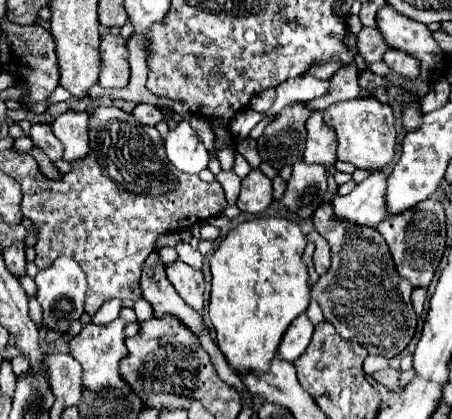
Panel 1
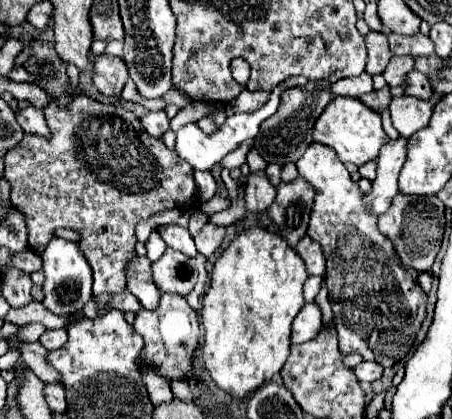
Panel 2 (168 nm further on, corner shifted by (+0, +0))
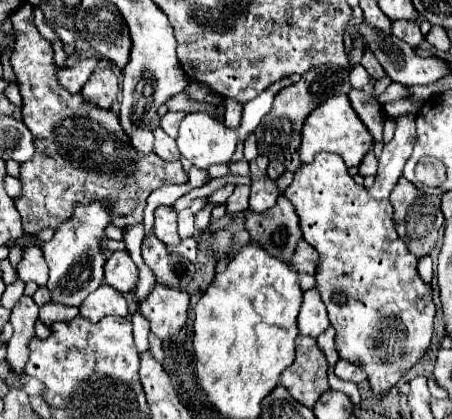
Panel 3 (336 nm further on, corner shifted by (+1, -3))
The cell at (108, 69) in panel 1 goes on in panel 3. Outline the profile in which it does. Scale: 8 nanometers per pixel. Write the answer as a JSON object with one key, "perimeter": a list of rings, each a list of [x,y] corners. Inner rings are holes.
{"perimeter":[[[97,67],[91,73],[89,81],[83,85],[81,97],[89,105],[95,105],[101,109],[111,109],[111,105],[117,99],[117,91],[119,91],[119,81],[117,81],[117,75],[113,73],[113,69]]]}

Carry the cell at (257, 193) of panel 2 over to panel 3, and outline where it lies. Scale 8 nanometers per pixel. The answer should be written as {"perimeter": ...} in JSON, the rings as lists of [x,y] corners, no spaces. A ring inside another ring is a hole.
{"perimeter":[[[261,155],[251,161],[251,181],[253,183],[251,183],[249,209],[255,213],[263,213],[269,207],[273,207],[277,203],[277,197],[281,195],[277,183],[267,177],[267,165],[269,165],[269,159]]]}

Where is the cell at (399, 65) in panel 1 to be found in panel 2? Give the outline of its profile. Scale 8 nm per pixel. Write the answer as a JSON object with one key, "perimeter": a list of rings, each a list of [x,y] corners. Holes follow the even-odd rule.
{"perimeter":[[[388,34],[392,56],[410,56],[410,58],[422,58],[434,54],[434,42],[424,36],[400,36],[400,34]]]}

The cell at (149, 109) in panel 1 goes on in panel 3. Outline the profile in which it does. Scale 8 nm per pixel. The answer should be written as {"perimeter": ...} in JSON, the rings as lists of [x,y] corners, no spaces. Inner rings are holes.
{"perimeter":[[[161,127],[153,129],[155,133],[155,153],[165,159],[165,161],[179,161],[179,149],[177,149],[177,143],[175,139],[171,139]]]}

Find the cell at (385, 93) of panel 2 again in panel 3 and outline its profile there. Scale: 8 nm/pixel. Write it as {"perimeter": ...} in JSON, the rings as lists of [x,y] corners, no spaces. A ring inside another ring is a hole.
{"perimeter":[[[351,89],[349,91],[349,101],[355,109],[355,113],[359,115],[359,119],[363,121],[363,125],[367,127],[367,131],[373,135],[373,141],[379,143],[383,137],[383,113],[381,113],[381,105],[377,103],[377,99],[369,93],[365,93],[363,89]]]}

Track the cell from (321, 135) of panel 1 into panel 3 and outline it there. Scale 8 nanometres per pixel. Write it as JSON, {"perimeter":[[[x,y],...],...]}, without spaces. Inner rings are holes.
{"perimeter":[[[319,153],[313,163],[301,165],[293,183],[283,193],[299,215],[299,227],[303,239],[317,249],[317,291],[327,307],[331,327],[337,331],[335,345],[339,357],[359,365],[367,373],[369,389],[385,397],[399,379],[427,353],[433,337],[435,305],[431,299],[431,285],[423,283],[417,273],[417,257],[409,253],[405,241],[397,235],[393,223],[391,203],[377,201],[367,195],[363,185],[357,185],[347,173],[347,167],[339,155]]]}

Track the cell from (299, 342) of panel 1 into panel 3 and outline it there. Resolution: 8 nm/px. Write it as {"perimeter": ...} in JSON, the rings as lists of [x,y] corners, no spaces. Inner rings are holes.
{"perimeter":[[[309,289],[303,293],[303,305],[299,311],[299,333],[309,335],[309,337],[319,337],[327,327],[327,311],[323,301],[319,299],[317,289]]]}

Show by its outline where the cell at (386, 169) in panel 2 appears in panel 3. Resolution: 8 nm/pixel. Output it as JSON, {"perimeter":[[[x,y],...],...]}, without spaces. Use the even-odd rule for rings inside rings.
{"perimeter":[[[407,113],[397,117],[397,129],[395,137],[389,145],[385,145],[381,159],[379,159],[379,169],[375,175],[375,183],[367,189],[367,193],[373,199],[387,199],[403,173],[403,167],[413,151],[415,145],[415,113]]]}

